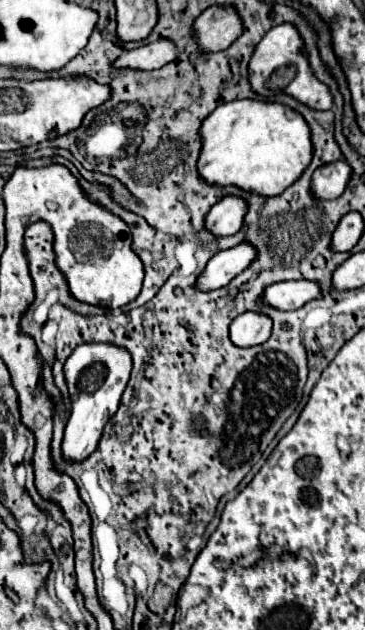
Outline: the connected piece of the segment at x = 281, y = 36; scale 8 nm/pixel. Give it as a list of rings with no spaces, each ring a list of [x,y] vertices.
[[[289,23],[273,27],[271,31],[267,31],[263,35],[263,39],[257,43],[257,47],[249,59],[247,71],[249,71],[251,89],[257,95],[271,97],[275,93],[285,93],[285,95],[297,99],[299,103],[303,103],[311,109],[317,109],[317,111],[331,109],[331,105],[333,105],[329,89],[311,73],[311,67],[307,63],[307,53],[303,49],[303,41],[301,41],[297,29]]]

